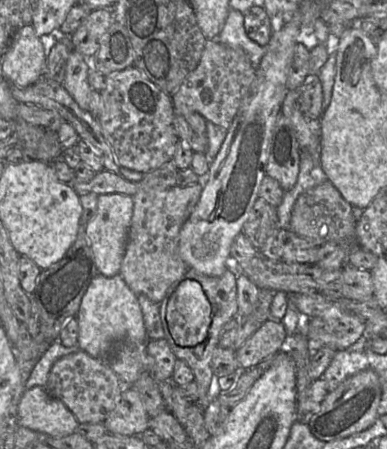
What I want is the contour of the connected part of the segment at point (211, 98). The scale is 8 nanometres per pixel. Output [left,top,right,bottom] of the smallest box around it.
[170,39,256,130]

